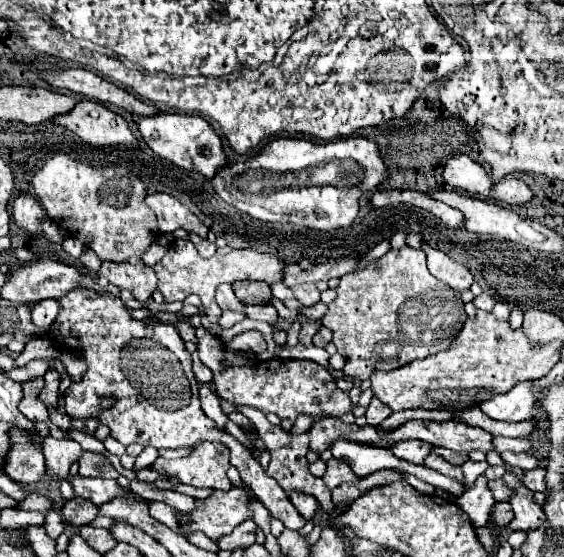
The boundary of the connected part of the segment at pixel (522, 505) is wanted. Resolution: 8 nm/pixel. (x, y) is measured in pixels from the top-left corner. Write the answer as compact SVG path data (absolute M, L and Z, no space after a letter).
M506 468L502 480L512 490L510 504L512 504L512 510L514 510L514 520L507 526L500 527L500 530L524 530L526 532L526 530L538 528L540 522L544 522L546 518L542 514L540 504L534 502L532 492L526 490L526 486L522 486L522 482L518 480L518 476L510 468Z

